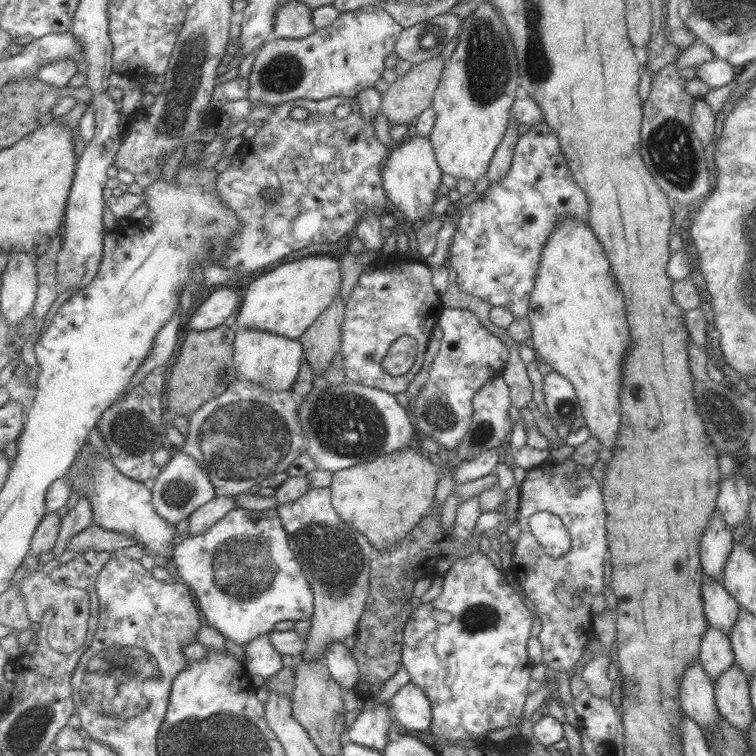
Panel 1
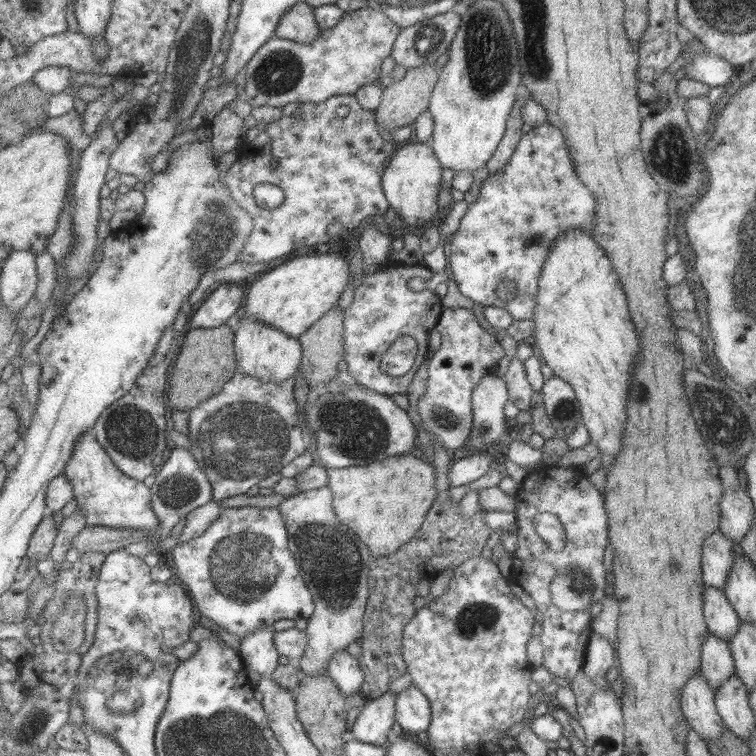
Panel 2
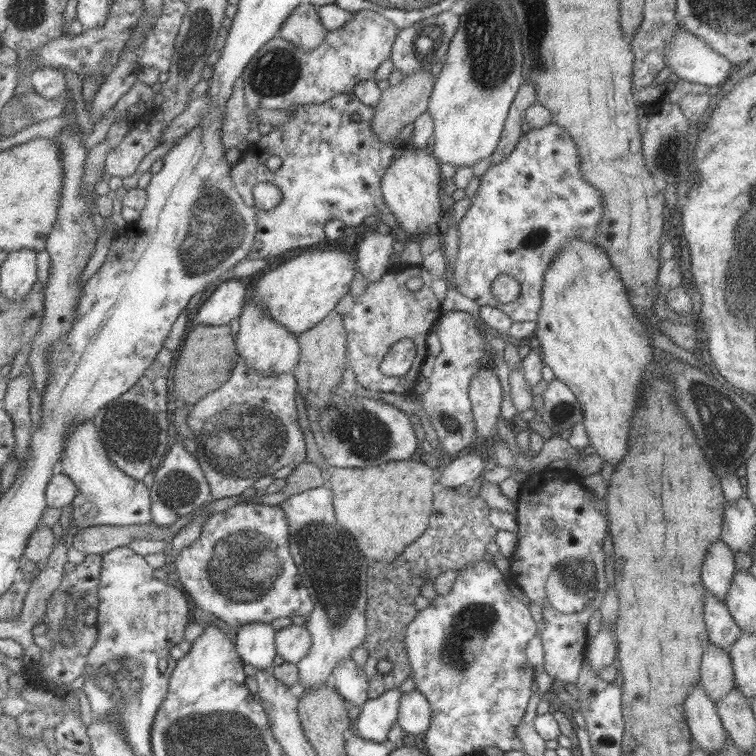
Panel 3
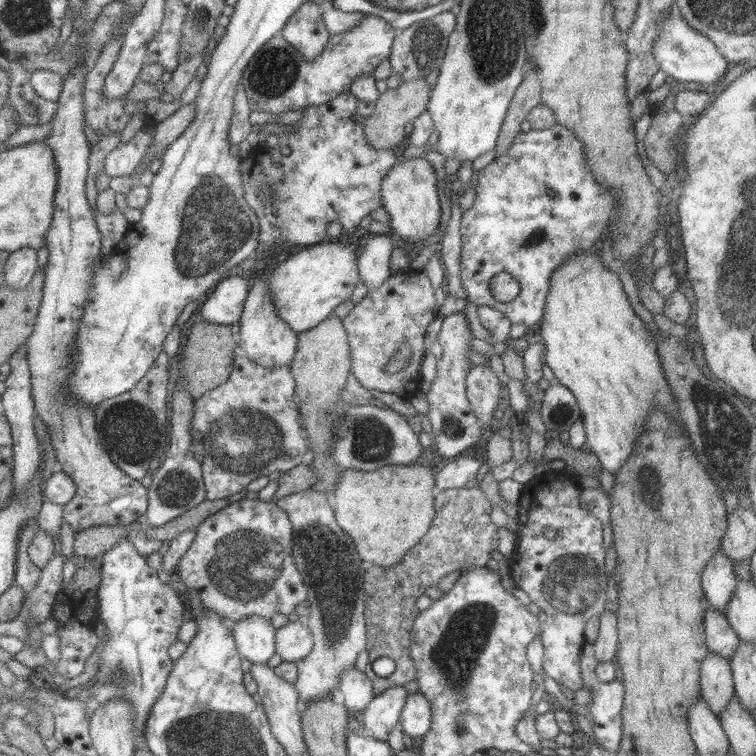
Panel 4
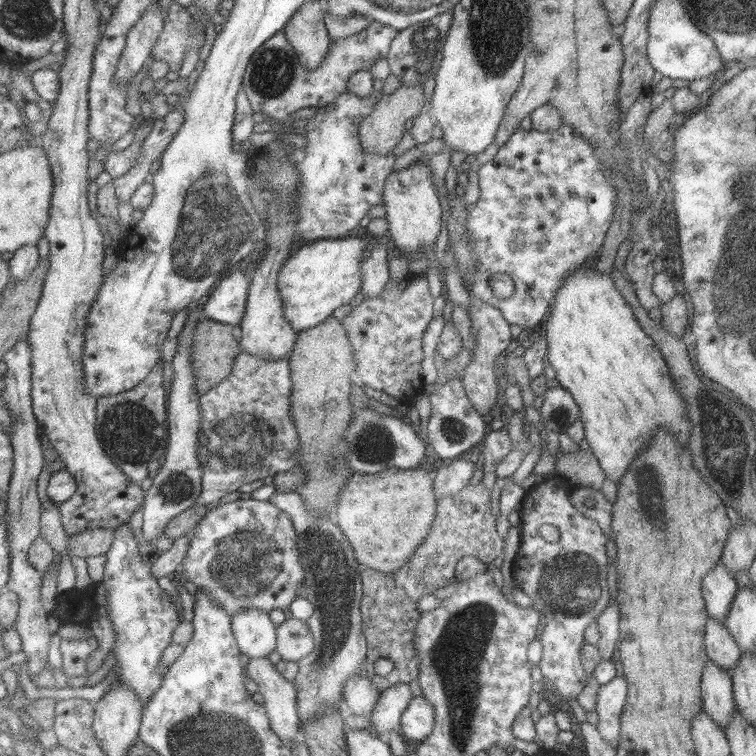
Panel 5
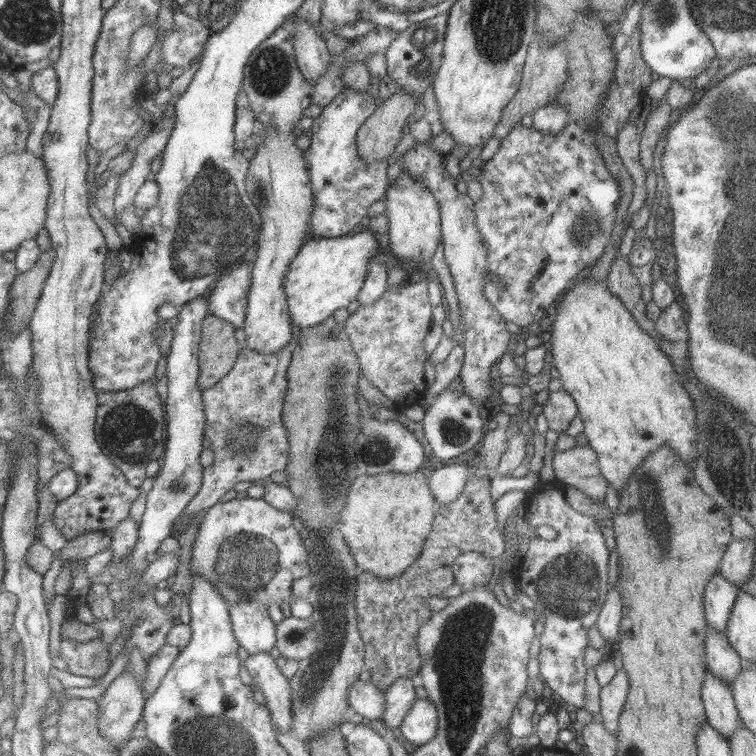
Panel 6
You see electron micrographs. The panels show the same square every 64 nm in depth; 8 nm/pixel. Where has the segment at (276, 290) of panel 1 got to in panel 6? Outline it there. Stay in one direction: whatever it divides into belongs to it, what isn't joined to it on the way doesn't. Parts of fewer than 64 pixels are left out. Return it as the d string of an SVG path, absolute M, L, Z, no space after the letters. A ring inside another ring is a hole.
M357 229L340 237L313 236L303 245L291 263L286 278L287 302L294 326L305 329L318 326L341 308L358 301L368 277L368 266L379 250L375 232Z

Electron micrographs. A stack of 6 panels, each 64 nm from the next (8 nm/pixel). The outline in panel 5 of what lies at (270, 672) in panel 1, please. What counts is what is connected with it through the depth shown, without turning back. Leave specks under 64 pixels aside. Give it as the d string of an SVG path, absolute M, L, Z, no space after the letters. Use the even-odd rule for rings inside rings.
M241 609L234 614L232 626L240 649L250 659L267 657L278 647L278 624L266 610Z

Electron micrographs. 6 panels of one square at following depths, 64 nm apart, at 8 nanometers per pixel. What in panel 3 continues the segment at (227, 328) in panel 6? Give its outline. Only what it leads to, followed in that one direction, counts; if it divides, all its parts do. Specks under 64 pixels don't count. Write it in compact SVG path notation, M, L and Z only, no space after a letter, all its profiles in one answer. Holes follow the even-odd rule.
M194 323L187 335L176 366L174 391L177 405L192 407L206 394L226 385L234 374L239 357L231 326L205 326L205 324Z

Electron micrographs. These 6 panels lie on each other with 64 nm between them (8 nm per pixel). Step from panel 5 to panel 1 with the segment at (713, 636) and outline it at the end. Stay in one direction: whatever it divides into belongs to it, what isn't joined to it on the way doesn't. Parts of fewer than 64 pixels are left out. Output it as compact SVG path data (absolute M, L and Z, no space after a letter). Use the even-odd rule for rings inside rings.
M706 574L701 578L702 609L706 624L721 634L729 634L734 626L739 608L722 583Z

